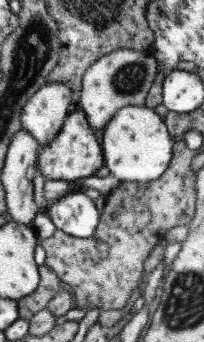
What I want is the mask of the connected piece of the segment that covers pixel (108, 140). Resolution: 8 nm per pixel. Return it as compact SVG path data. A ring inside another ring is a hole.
M127 106L104 125L100 132L104 166L122 182L145 183L163 175L172 160L173 139L164 119L153 108Z

